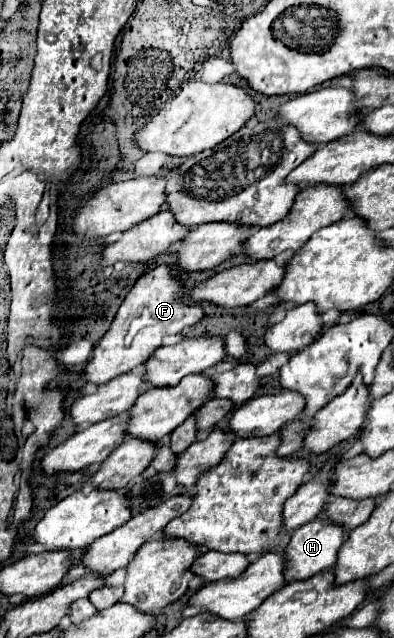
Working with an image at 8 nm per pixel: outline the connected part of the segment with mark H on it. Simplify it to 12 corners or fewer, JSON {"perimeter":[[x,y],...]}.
{"perimeter":[[315,518],[283,550],[285,582],[335,564],[345,530]]}

